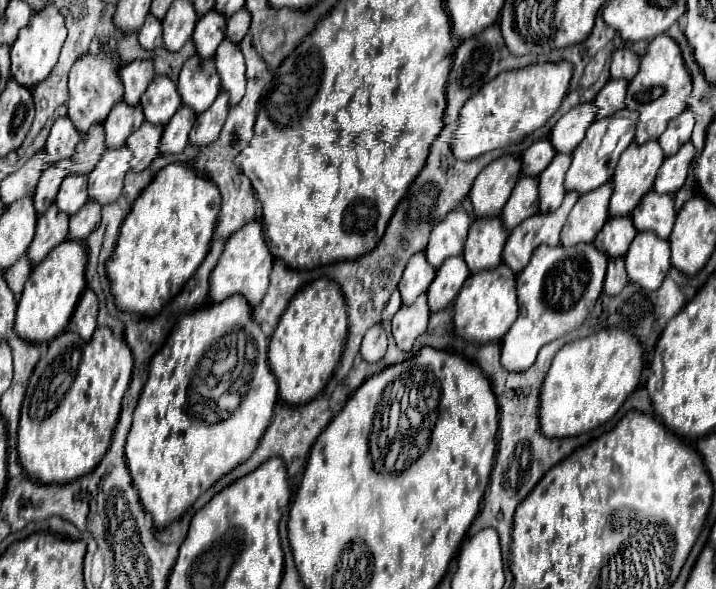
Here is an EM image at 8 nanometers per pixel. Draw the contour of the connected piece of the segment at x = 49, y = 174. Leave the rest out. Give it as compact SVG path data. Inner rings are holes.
M60 160L60 162L48 166L48 168L42 172L40 182L38 182L38 186L36 186L36 192L34 192L34 204L36 204L36 212L38 212L38 214L44 214L46 208L54 202L62 180L70 174L70 172L68 172L70 166L72 166L72 160Z

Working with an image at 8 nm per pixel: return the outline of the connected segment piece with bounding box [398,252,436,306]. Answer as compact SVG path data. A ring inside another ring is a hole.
M424 252L414 254L408 264L406 270L402 274L402 280L398 284L398 290L402 294L402 304L412 304L420 294L424 294L428 290L428 286L434 280L436 270L428 264Z

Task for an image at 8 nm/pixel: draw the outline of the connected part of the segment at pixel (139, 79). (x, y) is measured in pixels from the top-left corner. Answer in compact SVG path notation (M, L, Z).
M134 60L120 68L120 78L124 84L124 102L136 106L154 78L152 60Z

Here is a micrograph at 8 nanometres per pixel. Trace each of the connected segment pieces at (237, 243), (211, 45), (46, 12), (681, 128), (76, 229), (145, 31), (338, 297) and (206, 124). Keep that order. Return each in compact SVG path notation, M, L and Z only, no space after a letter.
M258 220L248 222L226 242L226 248L210 274L210 298L212 302L222 302L232 294L242 294L250 306L258 306L266 294L268 278L272 270L272 254L264 242L264 230Z
M212 10L204 14L194 28L194 42L198 48L200 58L212 58L220 42L224 40L224 26L226 26L226 16L220 14L218 10Z
M46 6L44 10L36 12L30 18L28 26L24 30L20 30L20 34L10 50L14 80L26 88L32 88L38 82L42 82L54 68L64 40L66 40L66 24L64 24L64 16L60 14L60 10L56 10L56 6Z
M684 110L680 116L672 118L672 122L668 122L666 132L658 138L664 154L666 156L676 154L676 150L690 140L692 128L694 128L694 114L690 110Z
M86 202L82 210L74 216L70 216L70 238L72 240L86 240L100 224L100 212L102 206L98 202Z
M148 14L144 26L138 30L138 40L140 40L140 46L146 50L160 48L162 46L162 22L154 18L152 14Z
M326 278L316 280L302 288L292 298L268 346L270 370L276 376L278 394L284 402L300 406L312 400L318 392L322 392L342 356L346 332L348 332L346 300L336 282Z
M222 90L218 94L218 98L214 100L214 104L196 118L196 126L190 132L190 142L198 144L198 146L212 144L218 138L222 126L224 126L228 108L230 108L230 104L228 104L228 92Z

